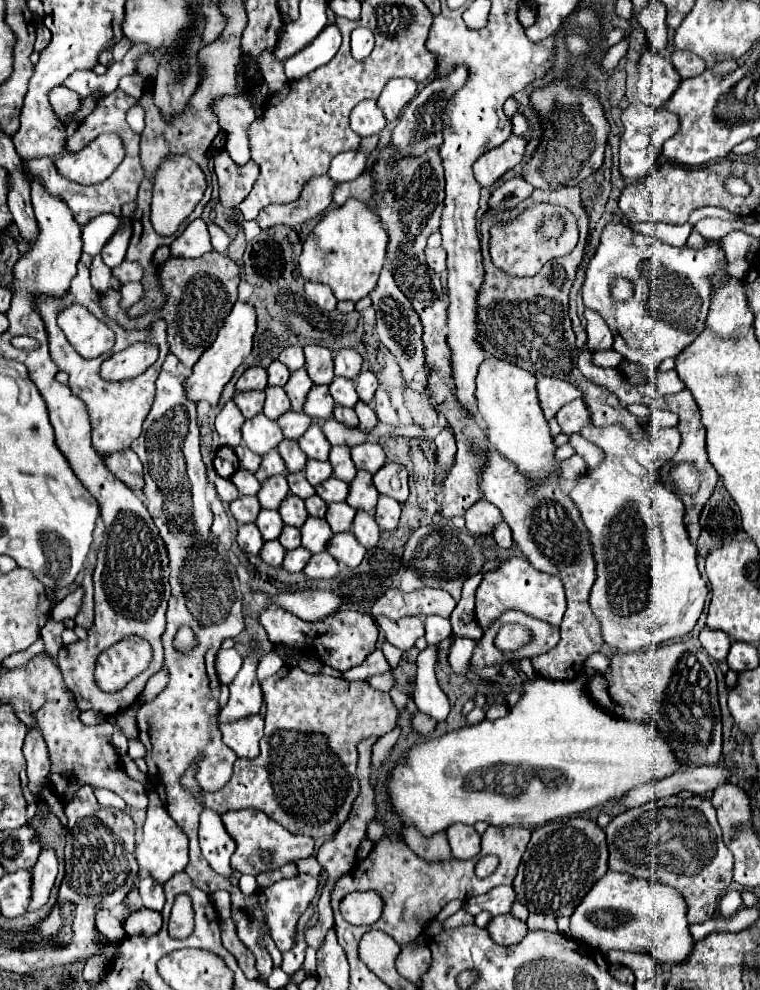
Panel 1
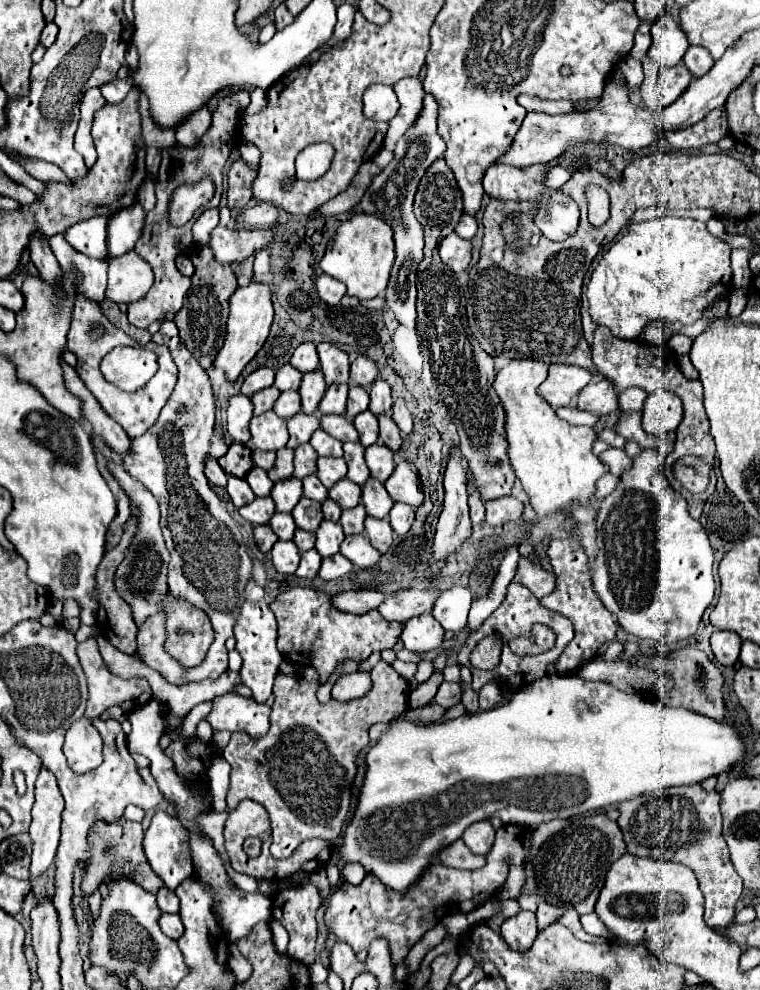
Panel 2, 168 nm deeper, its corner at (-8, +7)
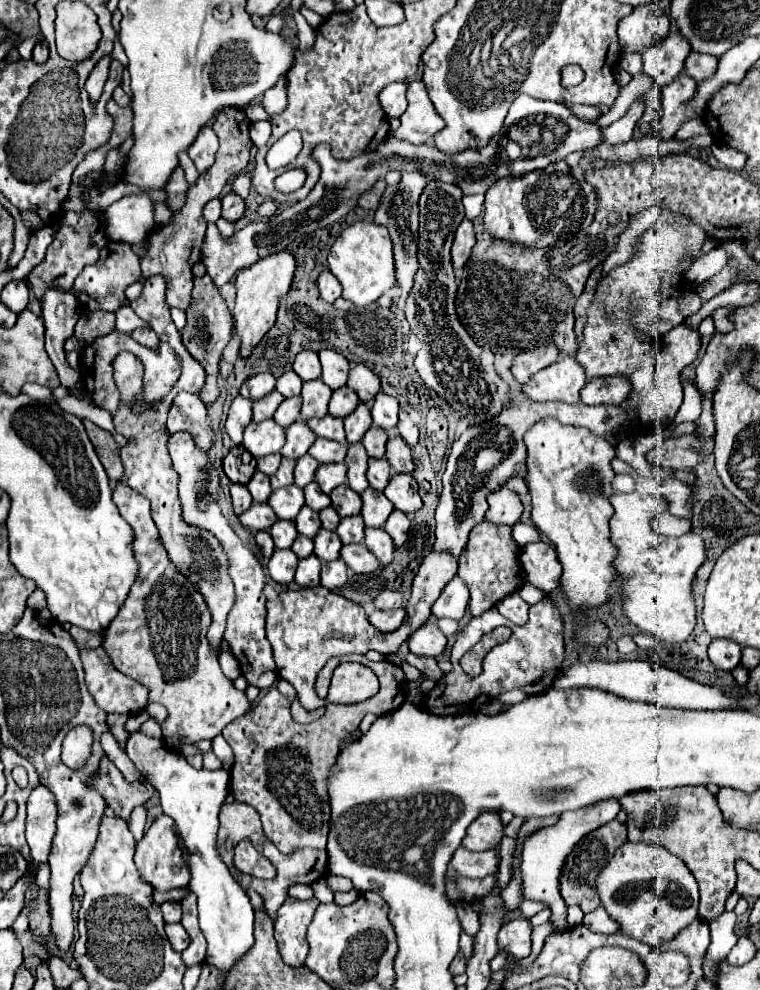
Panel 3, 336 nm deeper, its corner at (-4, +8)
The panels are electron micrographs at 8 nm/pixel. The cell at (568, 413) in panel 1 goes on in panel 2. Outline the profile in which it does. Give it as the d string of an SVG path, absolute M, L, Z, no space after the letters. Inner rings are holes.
M601 380L601 382L589 384L587 388L583 388L583 392L579 394L579 400L577 400L577 408L589 410L591 414L597 414L597 416L605 416L605 414L617 410L619 398L617 398L613 384L609 380Z

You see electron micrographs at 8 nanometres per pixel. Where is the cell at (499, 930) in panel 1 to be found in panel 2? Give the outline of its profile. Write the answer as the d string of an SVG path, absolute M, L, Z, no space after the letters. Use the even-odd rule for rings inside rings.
M521 912L513 918L507 918L501 924L501 936L509 944L509 948L525 952L533 946L537 938L537 924L533 912Z

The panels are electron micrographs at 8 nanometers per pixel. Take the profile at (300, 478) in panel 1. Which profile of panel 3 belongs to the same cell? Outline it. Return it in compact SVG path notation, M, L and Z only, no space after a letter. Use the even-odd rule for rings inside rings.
M315 481L309 483L307 487L303 487L303 491L305 491L305 505L311 507L313 511L321 511L323 507L331 505L329 495L325 495L323 491L319 491L319 485Z

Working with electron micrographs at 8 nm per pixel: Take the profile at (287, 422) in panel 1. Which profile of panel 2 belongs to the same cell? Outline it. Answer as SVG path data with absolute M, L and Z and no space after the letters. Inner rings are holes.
M299 412L299 414L295 414L293 418L287 420L287 428L289 428L289 434L291 434L287 446L295 450L297 446L311 440L311 434L319 428L319 418L315 414L307 416L307 414Z

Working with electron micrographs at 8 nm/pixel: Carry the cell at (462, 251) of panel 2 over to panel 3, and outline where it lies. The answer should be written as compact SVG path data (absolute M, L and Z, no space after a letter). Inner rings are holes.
M463 219L461 225L455 231L453 247L451 247L451 261L453 267L463 267L471 255L471 249L475 245L475 233L473 233L473 223L469 219Z

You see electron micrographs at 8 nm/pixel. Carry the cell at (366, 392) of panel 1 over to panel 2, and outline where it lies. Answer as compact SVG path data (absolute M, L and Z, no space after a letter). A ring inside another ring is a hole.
M377 378L375 380L375 386L371 386L371 404L369 404L369 410L375 414L375 416L381 416L381 414L389 414L391 412L391 406L393 406L393 398L391 398L391 388L385 380Z

